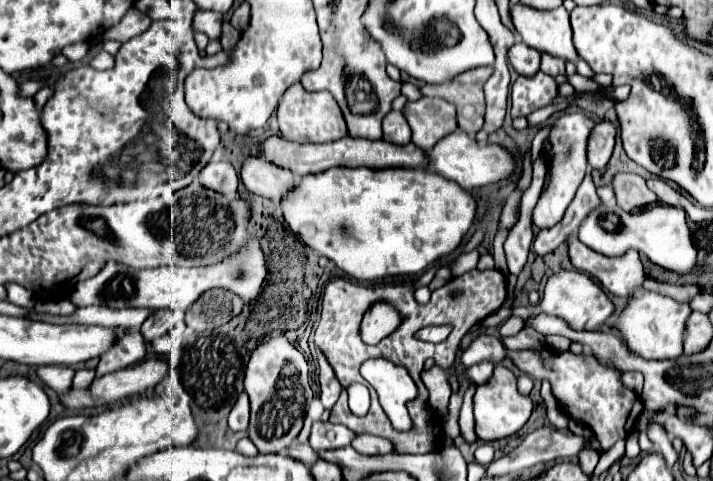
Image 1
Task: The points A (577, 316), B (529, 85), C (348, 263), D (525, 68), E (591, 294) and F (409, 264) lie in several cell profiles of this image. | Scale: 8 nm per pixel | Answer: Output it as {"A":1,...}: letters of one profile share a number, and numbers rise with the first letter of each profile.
{"A":1,"B":2,"C":3,"D":4,"E":1,"F":3}

